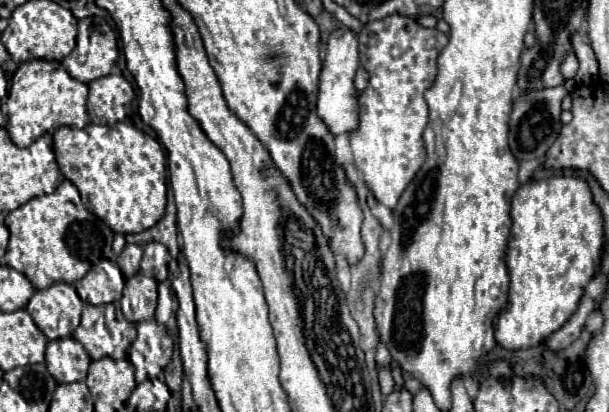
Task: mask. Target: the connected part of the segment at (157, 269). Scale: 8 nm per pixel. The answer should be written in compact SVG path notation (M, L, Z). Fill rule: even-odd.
M149 242L143 246L143 262L141 262L141 272L149 274L157 282L168 279L168 263L171 257L163 244L159 242Z

